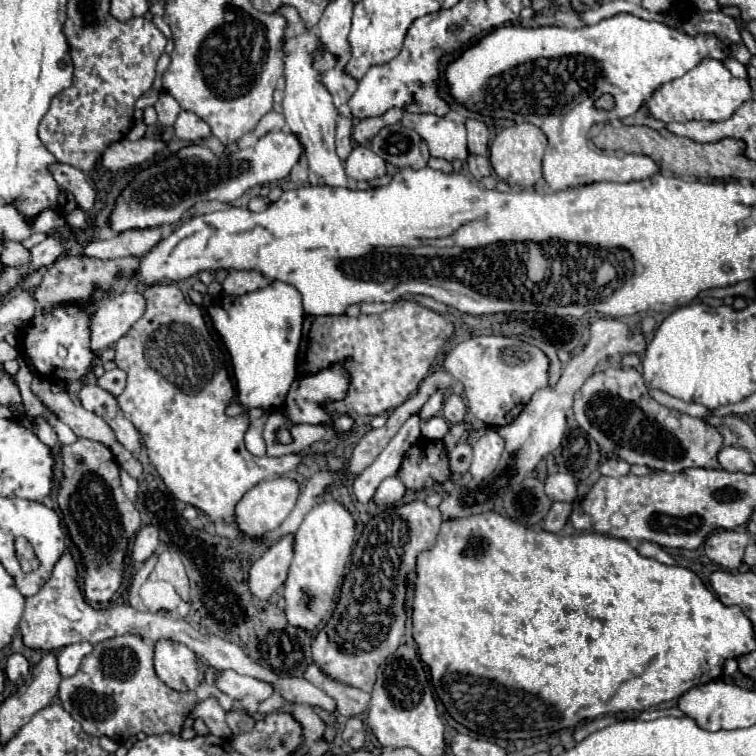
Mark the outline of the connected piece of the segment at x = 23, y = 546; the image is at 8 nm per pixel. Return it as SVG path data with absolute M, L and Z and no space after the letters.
M22 536L16 538L16 556L18 556L20 566L22 566L24 572L34 572L40 566L32 544L26 538L22 538Z

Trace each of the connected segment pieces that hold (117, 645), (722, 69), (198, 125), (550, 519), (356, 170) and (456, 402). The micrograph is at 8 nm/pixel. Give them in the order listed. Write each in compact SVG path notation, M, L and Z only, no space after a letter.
M124 634L94 646L86 668L72 678L64 678L58 698L66 712L82 724L90 736L108 736L116 742L128 740L132 734L180 734L182 722L194 710L196 692L176 692L168 688L154 672L154 646L140 636Z
M702 60L682 78L658 86L658 90L648 100L648 110L656 120L662 122L688 122L688 120L710 120L722 122L732 116L732 112L752 98L752 88L748 80L734 78L730 70L720 60Z
M182 110L174 122L174 132L178 138L186 142L202 142L204 138L210 136L210 128L204 120L194 116L194 112Z
M554 502L550 512L544 518L544 530L548 532L560 532L562 526L566 524L568 516L572 512L572 504L570 502Z
M356 146L352 150L352 154L346 158L344 168L346 168L348 178L364 180L364 182L376 180L376 178L386 174L384 160L378 154L374 154L370 148L366 148L366 146Z
M448 394L444 400L444 408L442 408L442 416L450 422L460 422L466 416L466 404L462 400L462 396L458 394Z

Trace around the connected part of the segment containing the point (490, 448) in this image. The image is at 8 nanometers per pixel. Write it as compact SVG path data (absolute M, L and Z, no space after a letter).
M492 432L486 434L484 438L480 438L474 446L474 456L472 456L472 464L470 464L470 474L476 482L488 478L494 468L498 466L498 460L504 452L504 440L500 438L500 434Z

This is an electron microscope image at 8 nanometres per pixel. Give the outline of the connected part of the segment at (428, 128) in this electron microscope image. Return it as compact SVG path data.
M404 112L402 124L422 136L428 144L428 150L436 158L444 160L466 160L466 128L460 122L444 120L436 114L412 114Z

